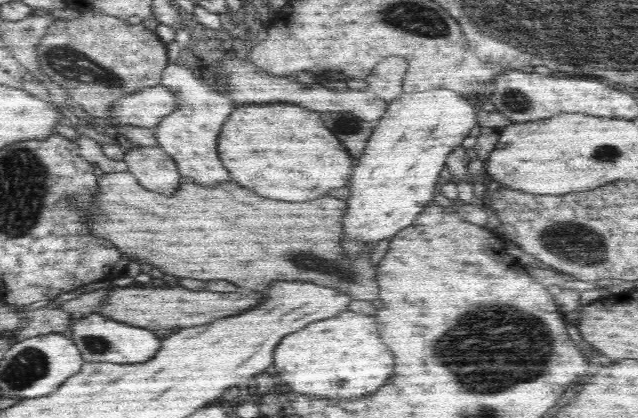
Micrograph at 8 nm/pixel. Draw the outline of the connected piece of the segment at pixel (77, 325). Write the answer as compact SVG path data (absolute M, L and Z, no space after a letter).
M97 313L88 314L74 321L71 338L76 348L80 350L82 359L97 364L104 361L110 364L144 363L151 360L161 347L161 339L149 329L131 326Z

